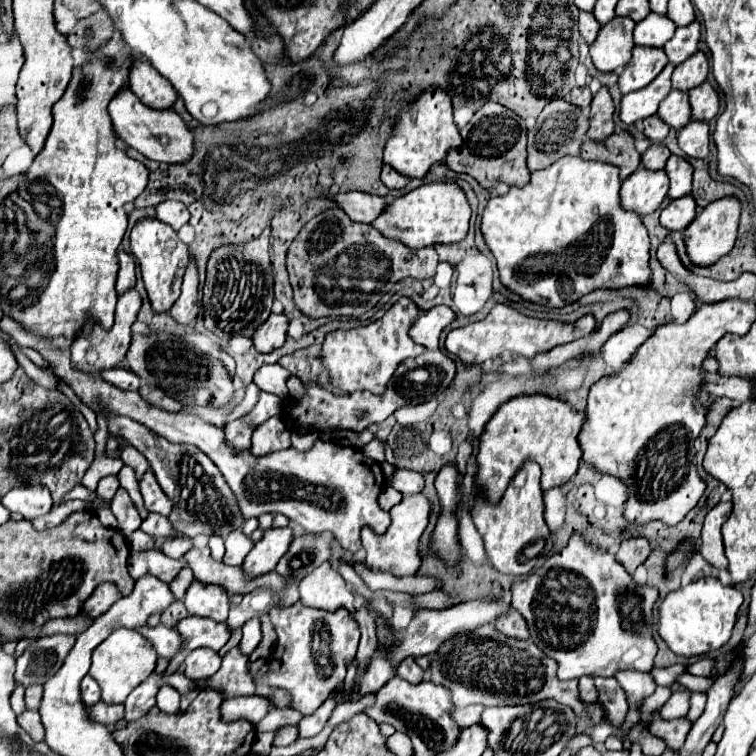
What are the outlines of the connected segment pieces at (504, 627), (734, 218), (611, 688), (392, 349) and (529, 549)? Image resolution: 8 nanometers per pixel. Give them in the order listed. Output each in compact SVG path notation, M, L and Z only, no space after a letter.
M517 611L507 613L507 617L499 617L499 621L495 623L495 627L497 627L503 635L507 635L507 637L529 639L527 621L525 621L525 617L521 617L521 613L517 613Z
M721 197L713 203L709 203L683 231L685 235L685 245L691 261L695 265L713 265L719 261L723 255L727 255L737 239L737 229L739 229L739 217L741 217L741 201L737 197Z
M597 677L595 685L601 693L601 697L597 701L601 701L601 705L605 705L605 709L609 709L609 721L625 721L627 715L627 695L623 691L623 687L617 683L617 679L605 679L605 677Z
M401 297L385 315L369 325L359 325L355 329L337 329L325 335L321 345L321 365L329 373L329 383L343 393L353 391L369 391L375 395L385 393L387 383L391 381L395 369L401 361L409 357L423 355L427 349L415 343L409 337L409 329L421 317L423 309L417 307L409 297Z
M525 463L525 471L525 485L509 485L499 505L491 505L489 501L477 499L471 509L473 523L479 535L483 537L485 551L493 567L507 575L527 575L539 563L539 559L545 559L551 553L551 535L543 519L543 491L539 487L541 471L537 463Z

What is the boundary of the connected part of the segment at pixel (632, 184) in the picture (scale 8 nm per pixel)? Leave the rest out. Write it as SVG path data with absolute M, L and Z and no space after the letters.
M639 167L621 185L621 205L625 209L639 213L641 217L653 213L669 191L669 177L665 169L645 169Z

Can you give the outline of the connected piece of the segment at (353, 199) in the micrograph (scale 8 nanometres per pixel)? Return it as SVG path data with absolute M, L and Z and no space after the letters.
M363 191L339 193L333 199L339 203L339 207L345 209L345 213L353 221L361 221L361 223L375 221L385 211L385 207L387 207L387 199L385 197L363 193Z

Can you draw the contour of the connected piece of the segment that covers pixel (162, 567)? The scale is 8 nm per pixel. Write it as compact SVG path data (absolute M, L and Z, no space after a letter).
M159 549L131 553L131 557L129 557L129 575L133 579L145 577L145 575L155 575L157 579L171 583L177 577L181 567L183 567L181 561L169 559Z

